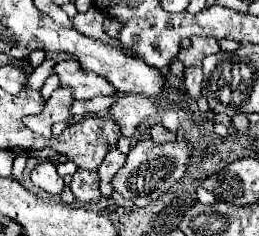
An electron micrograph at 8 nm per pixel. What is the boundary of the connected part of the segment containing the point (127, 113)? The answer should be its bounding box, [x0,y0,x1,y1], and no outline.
[111,96,159,136]

